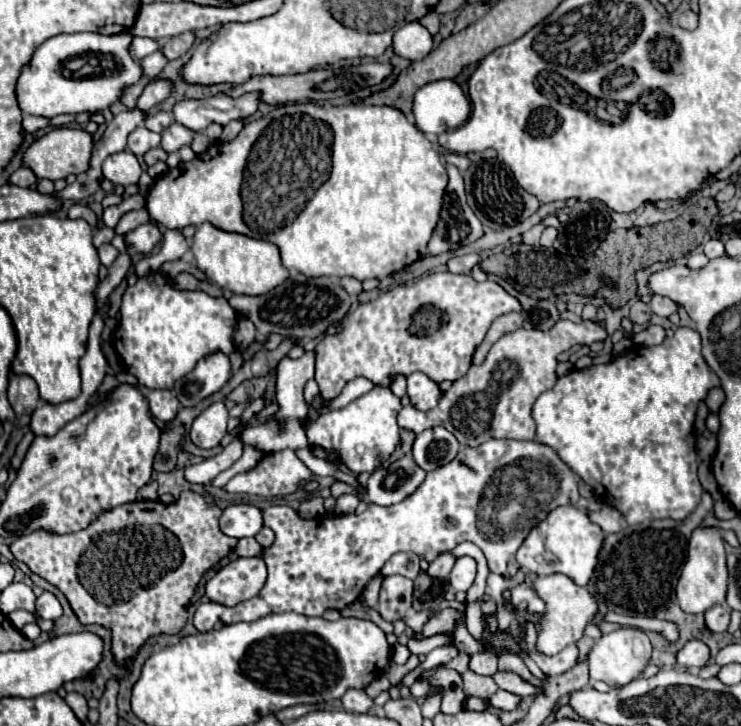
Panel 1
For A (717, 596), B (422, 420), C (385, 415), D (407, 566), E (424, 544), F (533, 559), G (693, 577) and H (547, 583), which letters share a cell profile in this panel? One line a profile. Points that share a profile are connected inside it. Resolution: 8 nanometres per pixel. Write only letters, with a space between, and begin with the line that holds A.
A G
B
C
D
E
F
H

